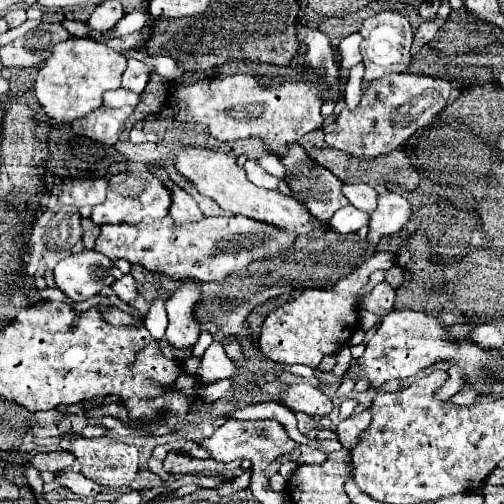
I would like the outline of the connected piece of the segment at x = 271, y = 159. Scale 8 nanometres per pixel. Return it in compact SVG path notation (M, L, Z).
M267 155L257 160L258 164L262 166L268 173L276 176L279 179L284 179L286 176L286 168L280 162L280 159L275 155Z

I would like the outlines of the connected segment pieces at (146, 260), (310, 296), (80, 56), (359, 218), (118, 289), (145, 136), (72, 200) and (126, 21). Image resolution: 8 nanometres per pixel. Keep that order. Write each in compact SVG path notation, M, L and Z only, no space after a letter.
M170 216L166 218L144 218L138 224L108 224L102 226L102 234L96 240L96 250L106 254L108 258L124 258L134 264L142 264L152 272L162 272L172 280L196 278L202 282L222 282L240 270L246 270L252 262L260 258L280 256L282 246L292 246L298 234L288 234L284 230L276 230L276 226L268 226L268 222L256 222L244 216L220 216L220 218L204 218L196 224L174 224Z
M376 252L372 258L364 260L350 276L340 280L336 286L322 290L306 290L294 302L286 302L276 310L272 310L260 326L258 346L262 354L274 362L304 364L310 368L318 368L324 356L336 354L356 332L358 294L368 284L368 276L378 268L392 268L392 266L394 266L394 254Z
M68 38L60 42L36 76L34 88L42 110L56 122L74 122L88 116L102 106L102 94L106 90L120 88L126 60L124 54L92 38Z
M352 204L340 208L332 220L330 220L330 228L340 232L340 234L350 234L350 232L358 232L360 226L368 220L368 216L360 210L356 210Z
M130 274L122 276L120 280L116 280L116 282L112 284L112 290L114 290L116 296L118 296L120 300L124 300L124 302L132 302L132 300L138 296L138 292L136 292L136 282L134 282L134 278L132 278Z
M132 130L130 132L130 142L132 144L144 144L144 142L156 142L158 138L156 138L156 134L152 134L152 132L144 132L144 130Z
M76 178L68 186L64 186L60 202L74 208L98 206L106 198L106 188L108 188L108 180L104 178L96 178L96 180Z
M134 10L134 12L126 14L126 16L112 28L112 36L120 38L120 36L132 34L132 32L136 32L136 30L142 30L148 18L150 18L150 16L144 14L144 10Z

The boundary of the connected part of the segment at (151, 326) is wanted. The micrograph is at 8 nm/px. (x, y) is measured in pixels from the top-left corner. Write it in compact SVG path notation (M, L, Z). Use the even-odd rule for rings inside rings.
M162 298L154 300L148 316L144 318L144 326L152 332L154 338L162 338L164 336L164 330L168 326L168 318L166 318L166 310L164 310L164 300Z

